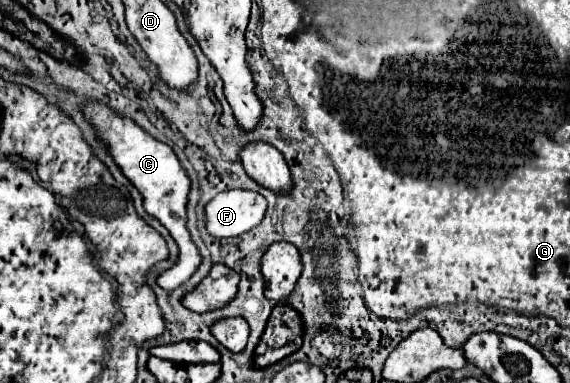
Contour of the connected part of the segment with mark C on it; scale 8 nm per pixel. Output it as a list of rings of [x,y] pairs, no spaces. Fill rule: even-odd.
[[[96,101],[86,105],[84,113],[96,125],[102,141],[108,145],[108,149],[110,149],[114,161],[120,165],[122,173],[142,193],[144,209],[152,217],[156,217],[170,231],[174,241],[178,243],[178,247],[180,247],[178,263],[158,277],[158,285],[162,289],[166,289],[168,293],[178,289],[178,285],[182,285],[186,279],[190,279],[196,273],[196,269],[200,267],[200,263],[202,263],[202,255],[200,255],[198,247],[194,245],[194,241],[190,237],[190,231],[186,227],[186,205],[188,205],[188,193],[190,193],[190,177],[188,177],[188,173],[180,165],[180,161],[178,161],[178,157],[176,157],[176,153],[172,151],[170,145],[150,137],[134,121],[128,121],[124,117],[114,115],[106,105],[96,103]]]

